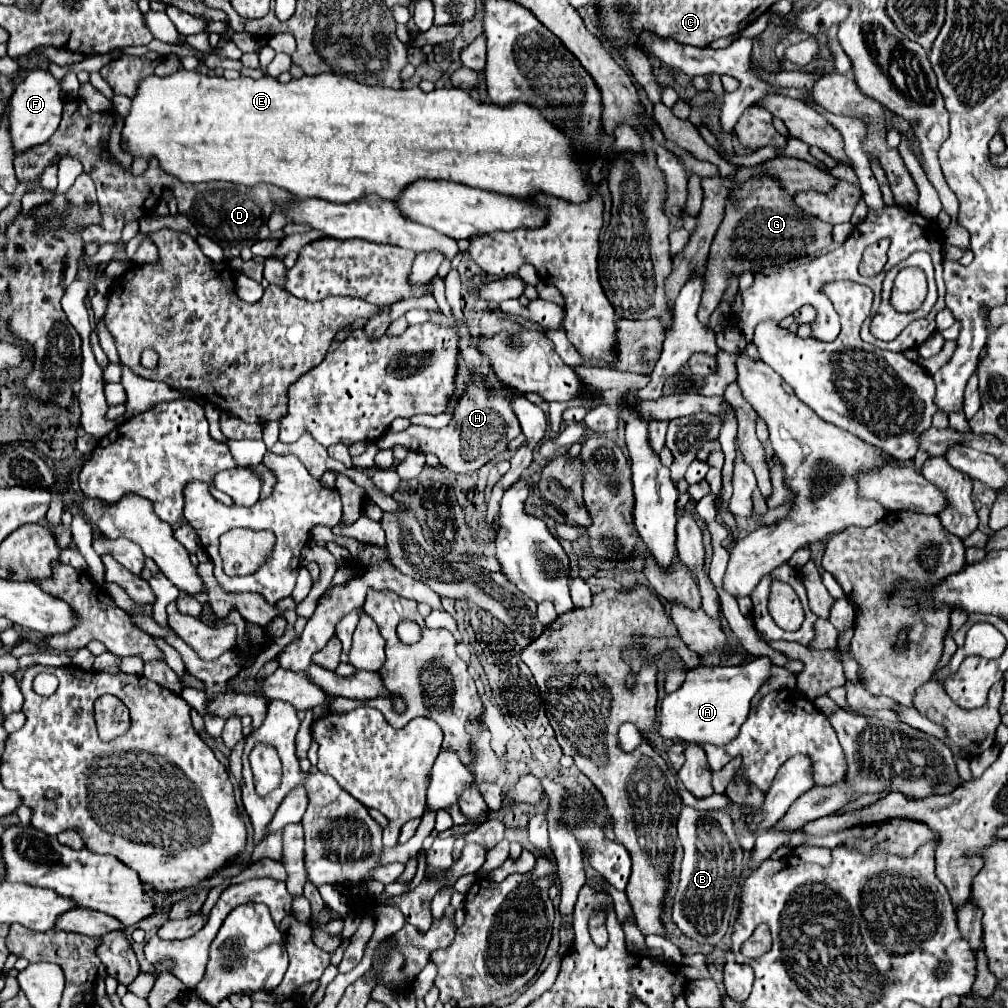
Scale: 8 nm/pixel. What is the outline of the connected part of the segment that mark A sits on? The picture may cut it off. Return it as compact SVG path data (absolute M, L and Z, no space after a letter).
M765 656L753 658L743 666L699 666L687 672L685 684L665 696L661 704L661 722L659 736L665 740L681 740L681 742L715 742L727 744L737 734L741 724L747 720L751 700L759 692L759 688L767 682L771 668L771 660Z

